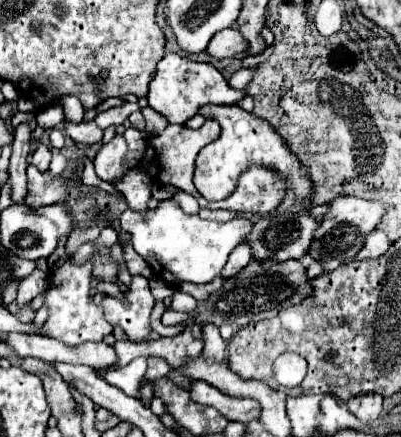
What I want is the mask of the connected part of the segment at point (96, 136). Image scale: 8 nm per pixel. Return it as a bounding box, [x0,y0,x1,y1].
[65,121,103,145]

